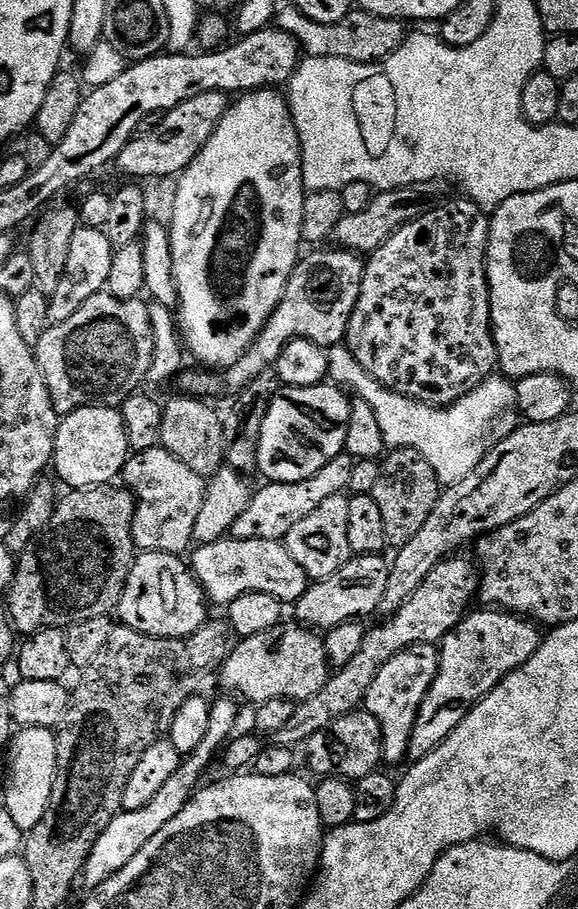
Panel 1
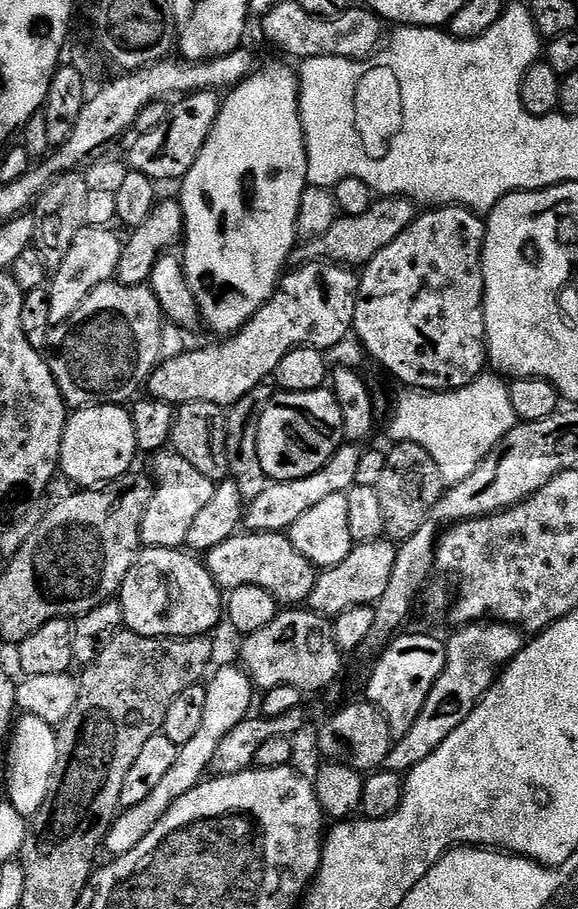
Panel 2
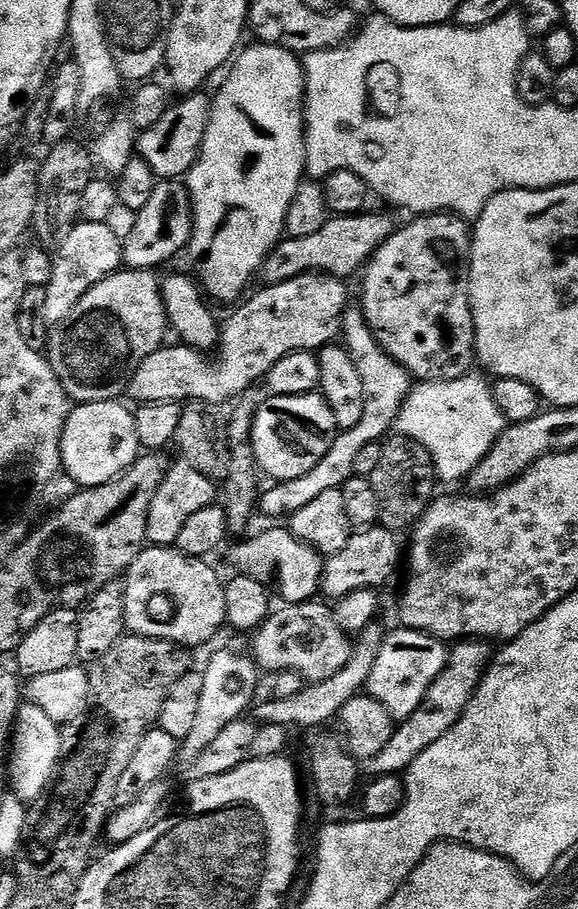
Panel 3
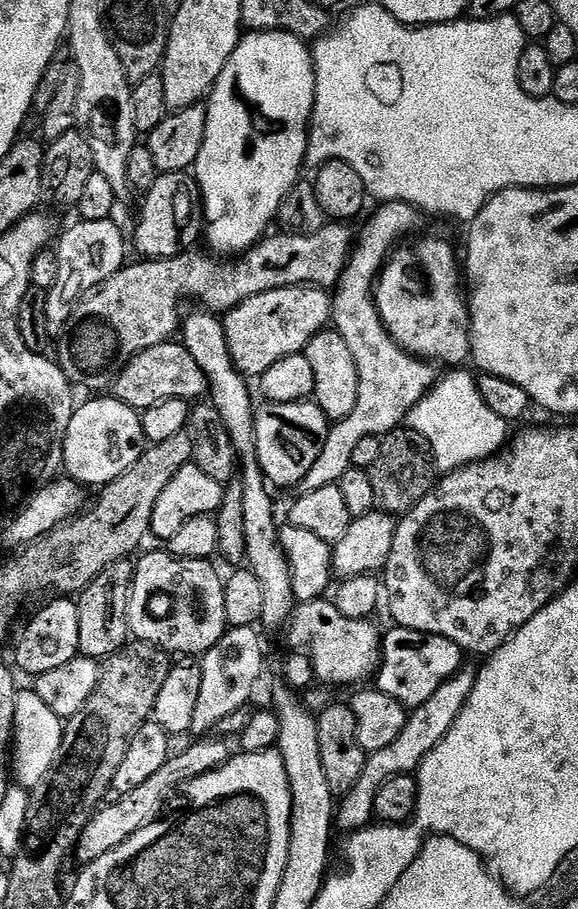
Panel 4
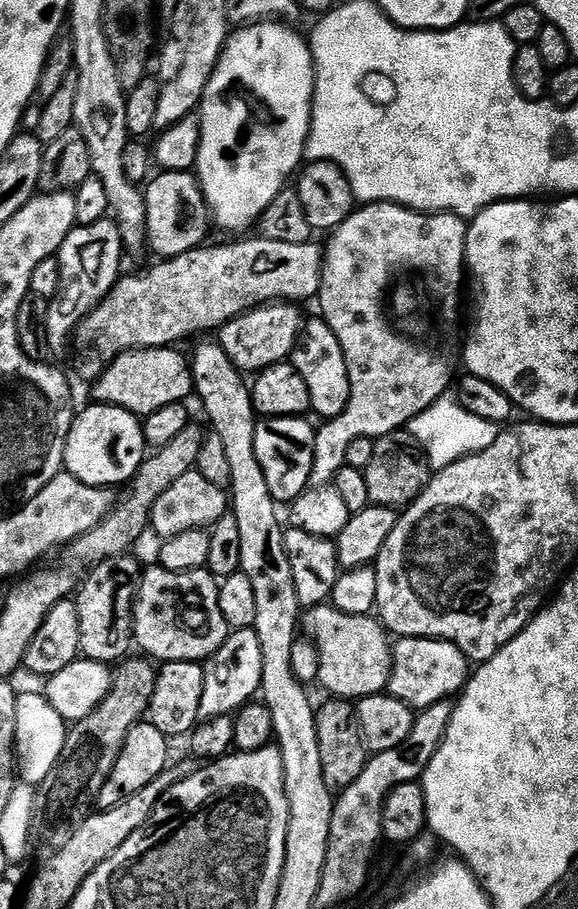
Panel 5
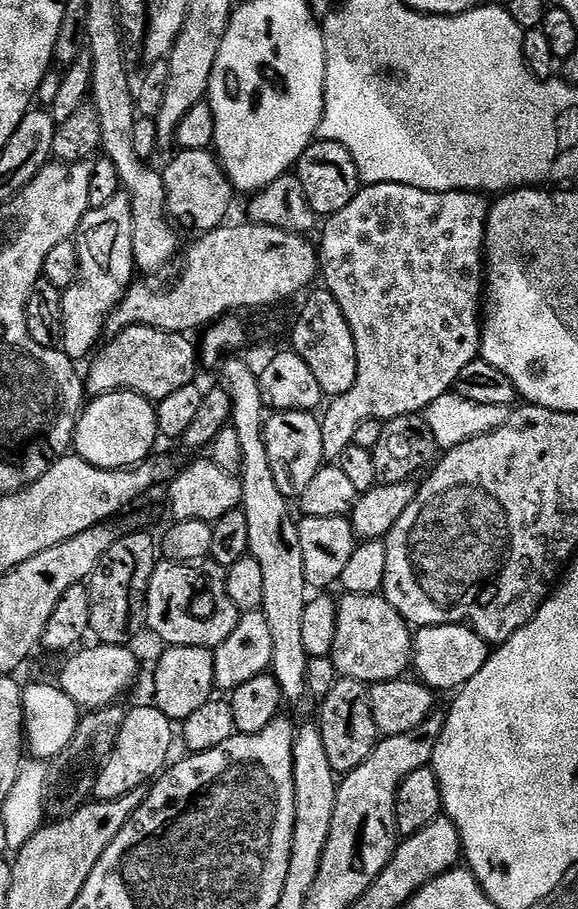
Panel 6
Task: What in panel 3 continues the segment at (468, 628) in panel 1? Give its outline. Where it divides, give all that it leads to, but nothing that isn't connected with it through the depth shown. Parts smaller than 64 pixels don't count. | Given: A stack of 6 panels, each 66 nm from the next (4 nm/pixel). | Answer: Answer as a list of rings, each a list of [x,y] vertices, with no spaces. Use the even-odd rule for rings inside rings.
[[[462,640],[451,645],[448,654],[448,664],[438,674],[438,678],[430,686],[422,706],[410,714],[410,718],[399,721],[395,725],[390,742],[370,761],[373,777],[400,776],[407,773],[408,768],[422,754],[422,750],[430,750],[442,734],[446,734],[454,725],[464,717],[464,711],[468,709],[468,703],[474,698],[484,681],[484,673],[488,671],[489,664],[494,659],[494,648],[491,643],[483,640]]]

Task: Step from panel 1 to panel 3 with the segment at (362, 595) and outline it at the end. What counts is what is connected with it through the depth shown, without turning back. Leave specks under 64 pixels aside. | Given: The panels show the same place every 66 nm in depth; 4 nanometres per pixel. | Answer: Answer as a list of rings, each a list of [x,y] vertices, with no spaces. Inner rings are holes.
[[[373,526],[363,530],[353,531],[350,542],[346,542],[346,546],[342,546],[342,550],[338,550],[338,554],[327,557],[324,562],[324,573],[322,574],[322,582],[320,583],[320,592],[328,595],[329,601],[335,602],[340,600],[346,594],[354,594],[356,590],[373,590],[383,589],[383,584],[391,578],[396,572],[396,567],[402,564],[402,548],[400,552],[401,537],[397,533],[392,532],[388,528]]]

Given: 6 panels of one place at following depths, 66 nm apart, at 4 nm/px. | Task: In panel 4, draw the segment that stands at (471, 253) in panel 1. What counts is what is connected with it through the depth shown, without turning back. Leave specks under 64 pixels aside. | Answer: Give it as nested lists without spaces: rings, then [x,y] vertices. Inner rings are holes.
[[[428,236],[425,240],[420,240],[412,249],[401,247],[399,251],[395,253],[385,263],[374,289],[374,295],[376,298],[376,309],[378,314],[382,318],[382,322],[386,326],[386,330],[394,338],[394,342],[400,345],[401,348],[405,348],[407,352],[411,352],[419,358],[419,360],[426,360],[433,365],[441,366],[440,364],[449,364],[449,369],[459,369],[461,366],[469,363],[472,354],[472,333],[470,331],[470,317],[468,314],[468,300],[466,299],[466,292],[460,289],[460,280],[462,284],[462,260],[456,252],[452,249],[452,244],[448,240],[443,240],[440,236]]]

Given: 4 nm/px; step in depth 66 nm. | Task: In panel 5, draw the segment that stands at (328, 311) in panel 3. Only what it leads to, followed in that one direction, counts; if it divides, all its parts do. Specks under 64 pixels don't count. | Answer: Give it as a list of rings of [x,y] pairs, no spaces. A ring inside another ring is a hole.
[[[292,302],[257,304],[224,325],[222,329],[224,349],[241,373],[256,374],[261,368],[283,364],[291,357],[300,342],[300,333],[303,332],[306,323],[306,316],[296,308],[299,307]],[[169,346],[166,348],[134,348],[129,352],[123,352],[119,358],[116,359],[115,362],[111,364],[111,366],[102,373],[100,379],[95,381],[91,385],[92,388],[92,397],[91,399],[98,404],[113,404],[114,406],[118,406],[119,408],[125,408],[127,412],[132,412],[136,416],[141,418],[148,416],[154,410],[158,410],[162,406],[170,406],[171,404],[179,404],[181,402],[187,401],[187,396],[190,397],[193,395],[194,392],[194,385],[192,383],[192,369],[190,367],[190,360],[187,355],[184,356],[180,352],[175,352],[177,349],[175,347]]]

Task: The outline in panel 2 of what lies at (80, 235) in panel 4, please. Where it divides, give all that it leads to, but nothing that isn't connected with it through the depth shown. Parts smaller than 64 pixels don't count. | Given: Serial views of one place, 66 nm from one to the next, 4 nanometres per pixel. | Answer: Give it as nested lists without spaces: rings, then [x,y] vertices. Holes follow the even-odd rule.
[[[83,227],[80,233],[70,242],[70,250],[66,250],[66,258],[62,258],[62,266],[54,269],[53,278],[50,280],[50,322],[55,326],[61,324],[86,298],[94,289],[103,284],[109,283],[116,275],[118,258],[122,247],[121,237],[116,237],[112,233],[111,227],[92,228]]]

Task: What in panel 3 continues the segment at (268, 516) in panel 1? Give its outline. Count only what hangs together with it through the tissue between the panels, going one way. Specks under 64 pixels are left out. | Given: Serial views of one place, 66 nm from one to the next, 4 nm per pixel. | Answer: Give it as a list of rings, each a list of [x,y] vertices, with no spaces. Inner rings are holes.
[[[349,307],[344,313],[342,344],[348,349],[350,358],[354,358],[354,366],[362,378],[362,395],[366,397],[366,410],[362,412],[358,426],[337,435],[326,458],[322,458],[322,462],[318,462],[318,466],[314,466],[310,474],[302,474],[302,478],[293,480],[281,480],[273,483],[273,488],[263,489],[258,508],[261,513],[273,516],[276,519],[273,521],[283,521],[280,520],[283,516],[284,519],[292,517],[298,510],[302,510],[302,506],[314,502],[314,498],[320,497],[321,494],[326,494],[326,490],[343,488],[344,483],[354,475],[354,461],[358,459],[358,453],[366,446],[381,443],[393,431],[399,412],[414,387],[414,377],[397,360],[390,358],[386,350],[382,350],[359,307]]]

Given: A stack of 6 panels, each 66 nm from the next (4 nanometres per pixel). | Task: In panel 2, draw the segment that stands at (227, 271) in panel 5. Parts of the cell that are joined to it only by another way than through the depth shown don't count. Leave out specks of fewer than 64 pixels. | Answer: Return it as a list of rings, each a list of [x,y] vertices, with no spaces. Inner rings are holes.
[[[385,196],[373,202],[370,210],[366,210],[366,214],[341,215],[340,219],[334,222],[334,226],[326,230],[324,236],[301,243],[295,249],[295,259],[300,262],[311,262],[323,258],[333,264],[366,266],[382,249],[390,246],[390,242],[394,242],[394,238],[398,238],[402,230],[409,228],[416,221],[417,215],[418,208],[413,201],[404,196]],[[109,282],[94,289],[86,298],[86,302],[82,302],[82,306],[78,306],[78,310],[70,314],[70,318],[55,325],[48,333],[46,359],[54,376],[54,382],[69,409],[90,408],[93,404],[127,405],[137,395],[135,392],[139,388],[141,391],[142,385],[152,375],[152,369],[162,359],[161,327],[160,303],[152,293],[151,287],[142,284],[126,286],[119,282]]]

